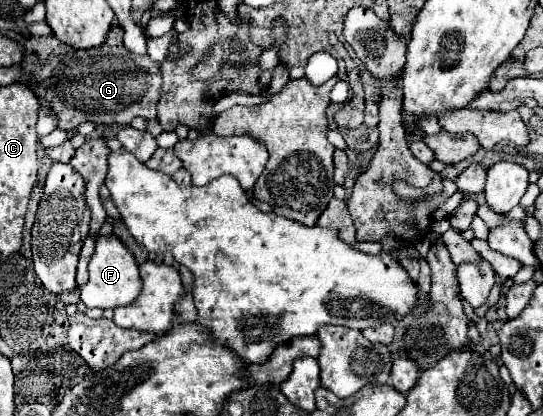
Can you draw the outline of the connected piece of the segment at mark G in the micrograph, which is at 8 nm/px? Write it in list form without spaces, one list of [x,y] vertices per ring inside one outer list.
[[[114,25],[106,35],[106,41],[88,51],[72,49],[56,37],[30,37],[24,41],[24,49],[24,71],[30,77],[30,81],[24,83],[42,85],[42,97],[60,117],[60,129],[70,131],[86,121],[98,125],[130,125],[138,115],[144,119],[156,119],[156,103],[162,87],[160,63],[126,51],[120,27]]]

